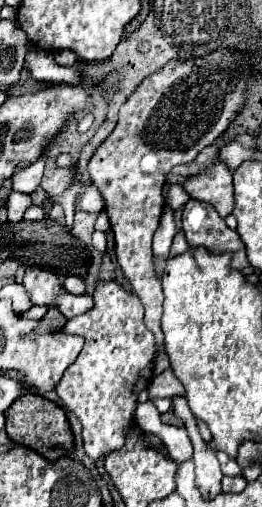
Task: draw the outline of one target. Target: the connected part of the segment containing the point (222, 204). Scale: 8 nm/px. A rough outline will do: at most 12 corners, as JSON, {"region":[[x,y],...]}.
{"region":[[220,158],[182,188],[222,218],[234,210],[232,170]]}

